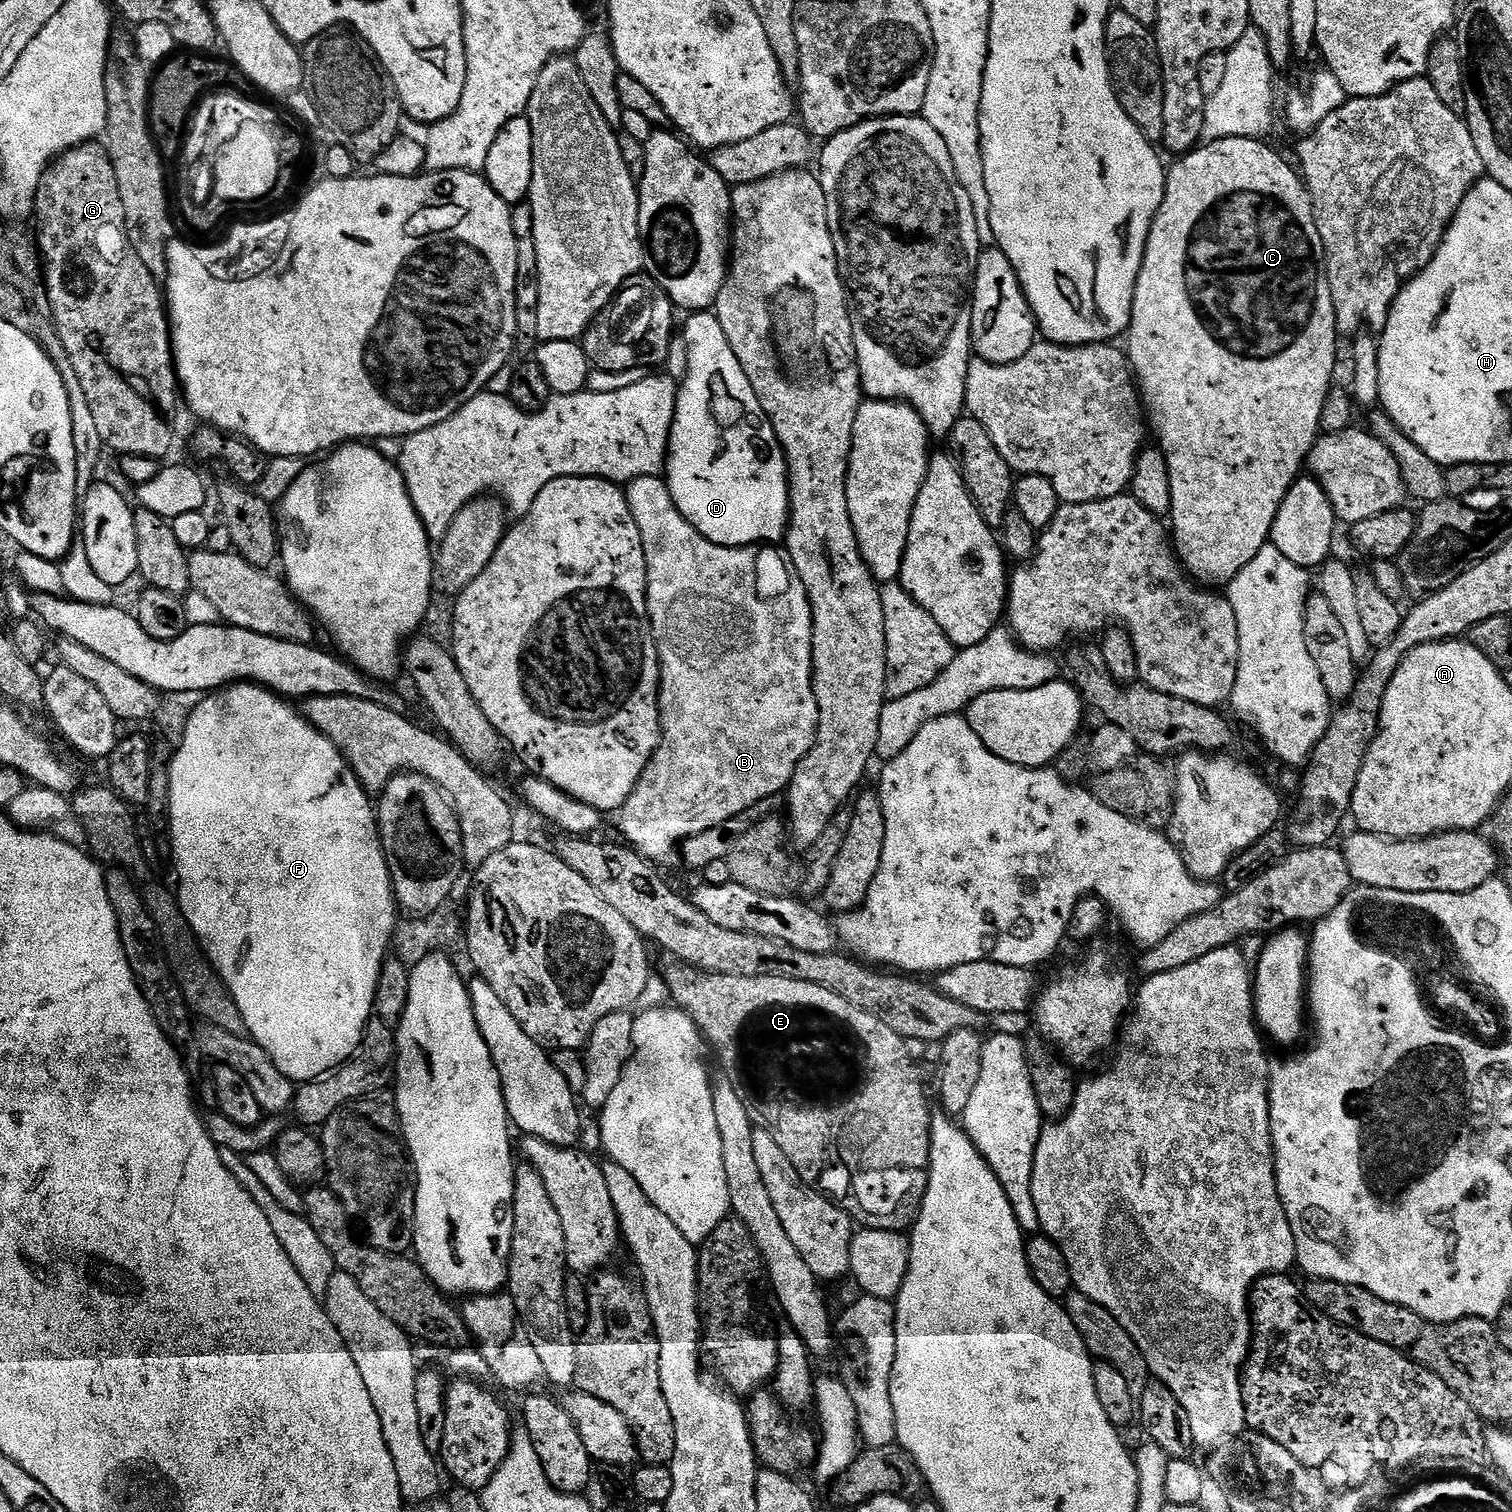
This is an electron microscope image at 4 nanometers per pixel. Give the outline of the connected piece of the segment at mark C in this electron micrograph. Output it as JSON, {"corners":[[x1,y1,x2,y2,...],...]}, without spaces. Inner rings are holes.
{"corners":[[1235,136,1234,138,1226,138,1225,140,1204,142,1193,148,1191,152,1181,155,1179,159,1177,159,1180,161,1178,161,1173,168,1171,165,1171,167,1167,169,1162,206,1156,211,1156,217,1154,218,1152,229,1148,235,1148,241,1146,242,1146,250,1142,258,1142,270,1138,274,1138,282,1134,290,1132,321,1128,324,1126,333,1126,341,1128,340,1128,344,1126,343,1128,363,1132,365,1132,371,1135,375,1136,383,1142,397,1142,403,1146,409,1146,416,1150,421,1151,431,1152,428,1156,431,1156,436,1160,439,1157,440,1158,446,1166,458,1166,466,1170,466,1170,498,1172,499,1170,536,1174,541,1176,555,1179,556,1180,563,1184,565,1188,575,1204,586,1228,585,1231,580,1236,577,1238,570,1242,570,1242,566,1246,566,1246,562,1254,562,1258,550,1262,550,1262,546,1269,543,1272,527,1274,526,1274,518,1278,514,1278,510,1282,506,1282,502,1286,498,1290,486,1294,486,1294,482,1299,480,1302,473,1305,471,1308,456,1312,453,1312,448,1322,435,1320,431,1322,405,1326,403,1326,394,1329,388,1333,387,1334,380,1332,380,1332,375,1336,372,1336,339,1338,339,1338,333,1336,331,1336,307,1334,306,1332,295,1330,294,1328,271,1324,265,1322,234,1318,234,1318,226,1316,225,1314,214,1312,213,1312,200,1308,196,1308,188,1304,184,1299,171,1297,171,1293,165,1291,168,1274,149,1267,148,1264,143,1265,141,1263,139,1253,138,1251,136]]}

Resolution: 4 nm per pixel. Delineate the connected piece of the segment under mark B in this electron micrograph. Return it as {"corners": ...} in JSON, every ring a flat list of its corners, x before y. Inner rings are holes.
{"corners":[[647,476,646,478,627,481,626,495,630,506,630,514,634,514,634,522,638,526,638,534,642,534,642,550,646,554,646,566,648,567,648,617,650,618,650,626,656,639,656,649,660,659,660,746,657,748,656,753,652,755,652,761,646,766,642,778,638,778,638,786,634,786,630,798,626,801,624,807,619,809,618,817,620,816,620,828,624,831,625,838,623,837,623,839,631,847,635,848,641,856,649,861,657,862,656,860,662,859,663,856,670,855,675,844,676,847,683,845,688,837,702,834,706,830,710,830,738,814,750,810,750,806,754,806,766,798,781,795,788,785,792,783,794,770,800,765,802,758,806,758,806,754,810,754,810,750,816,741,816,731,818,730,818,702,814,698,814,686,812,685,812,607,808,601,806,586,802,586,798,574,792,571,787,559,781,553,780,556,776,553,777,549,775,547,749,546,747,548,727,548,726,546,718,546,714,542,710,542,702,534,698,534,698,530,694,530,694,526,690,526,690,522,686,522,686,518,682,518,678,506,674,506,674,498,670,498,670,490,667,483,660,476]]}

